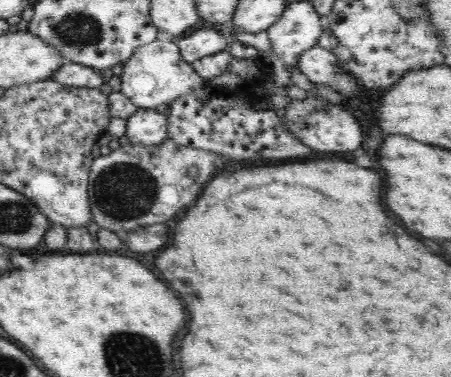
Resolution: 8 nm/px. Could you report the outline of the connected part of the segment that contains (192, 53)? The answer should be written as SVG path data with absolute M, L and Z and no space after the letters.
M216 25L211 28L197 29L192 34L178 39L180 50L185 59L195 60L229 50L228 40Z

